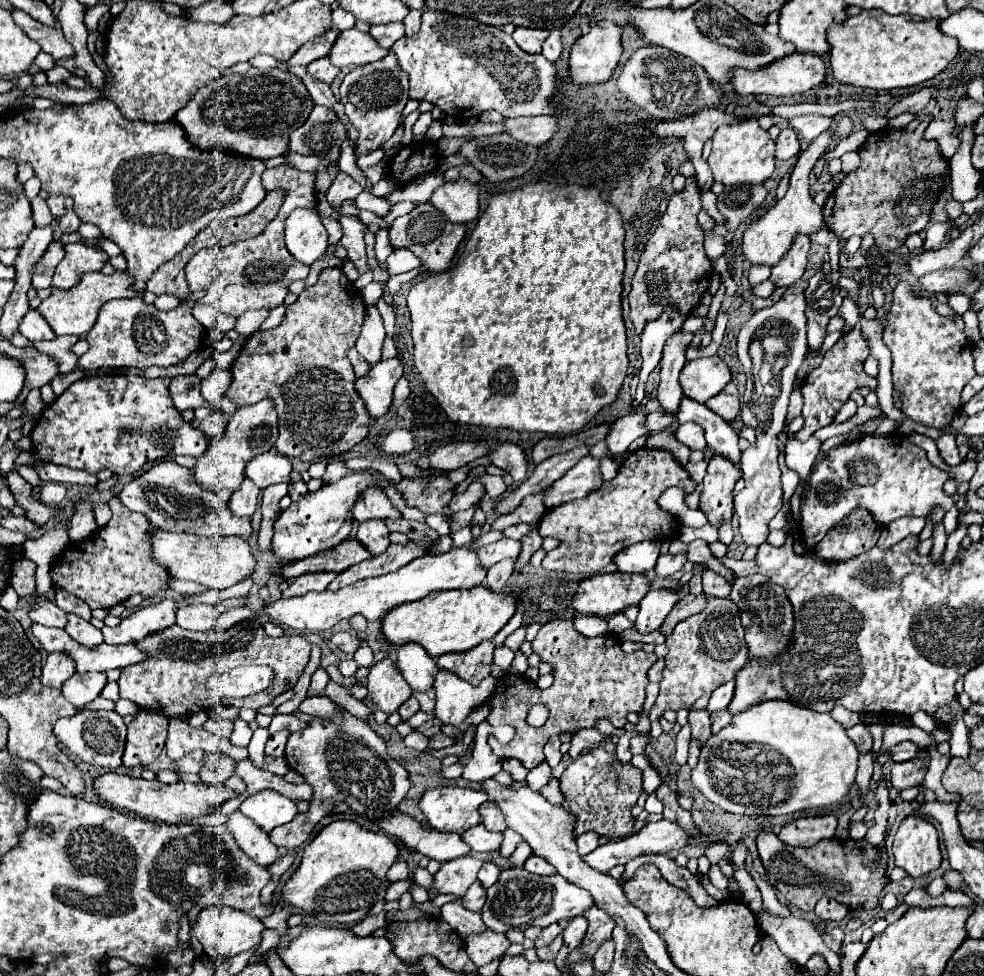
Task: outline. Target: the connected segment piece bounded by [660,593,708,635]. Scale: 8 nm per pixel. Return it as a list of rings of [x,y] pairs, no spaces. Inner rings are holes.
[[[700,593],[700,595],[686,595],[684,599],[680,599],[680,601],[674,605],[674,609],[668,613],[664,625],[660,627],[660,633],[662,633],[662,635],[670,635],[672,629],[674,629],[674,625],[676,625],[678,621],[684,621],[684,619],[690,617],[690,615],[700,613],[700,611],[706,607],[706,601],[708,601],[708,597],[706,597],[704,593]]]

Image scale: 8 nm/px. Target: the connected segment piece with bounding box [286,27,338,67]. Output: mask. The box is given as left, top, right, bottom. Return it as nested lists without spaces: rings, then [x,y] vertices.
[[[332,27],[326,35],[314,39],[314,41],[308,41],[304,47],[298,49],[298,53],[294,57],[290,57],[286,61],[286,67],[296,67],[296,65],[306,67],[306,65],[310,65],[316,59],[326,57],[328,51],[330,51],[330,47],[332,47],[332,43],[336,41],[336,37],[338,37],[338,31],[336,31],[336,27]]]

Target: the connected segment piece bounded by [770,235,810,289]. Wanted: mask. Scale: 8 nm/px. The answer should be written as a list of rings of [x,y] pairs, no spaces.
[[[798,235],[794,239],[792,251],[788,251],[784,255],[784,259],[776,267],[772,267],[770,281],[776,287],[784,287],[784,289],[794,285],[804,275],[804,269],[806,269],[806,263],[808,263],[808,249],[810,249],[810,237]]]

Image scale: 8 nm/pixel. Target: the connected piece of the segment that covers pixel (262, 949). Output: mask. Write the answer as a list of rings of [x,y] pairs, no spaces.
[[[265,929],[262,933],[261,943],[255,954],[260,955],[266,953],[271,948],[276,947],[277,944],[280,942],[280,939],[281,937],[277,932],[271,932],[271,930]]]

